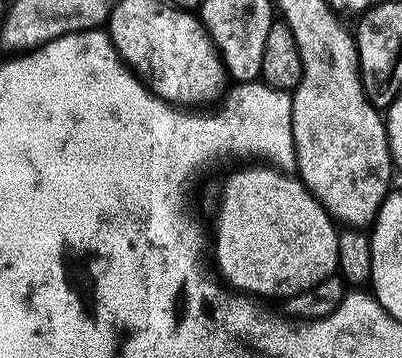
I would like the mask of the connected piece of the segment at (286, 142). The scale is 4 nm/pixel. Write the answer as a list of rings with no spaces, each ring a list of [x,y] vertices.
[[[260,79],[243,81],[228,90],[224,101],[225,109],[212,114],[217,120],[219,141],[225,143],[217,145],[217,159],[241,157],[246,153],[249,157],[266,157],[273,169],[292,174],[297,167],[297,152],[293,146],[293,98],[290,90],[276,89]]]

